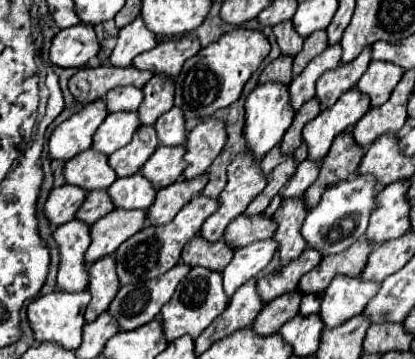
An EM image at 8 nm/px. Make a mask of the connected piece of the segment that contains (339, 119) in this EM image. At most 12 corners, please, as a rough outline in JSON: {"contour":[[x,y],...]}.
{"contour":[[350,88],[304,126],[308,158],[328,154],[332,140],[370,110]]}

